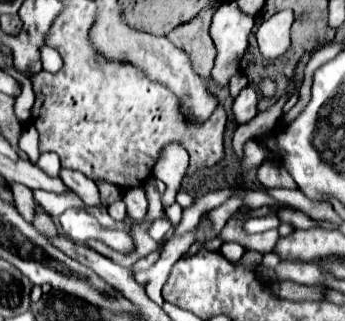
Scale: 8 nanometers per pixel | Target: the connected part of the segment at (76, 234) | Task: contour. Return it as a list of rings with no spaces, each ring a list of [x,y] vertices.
[[[66,209],[64,215],[58,217],[58,221],[60,221],[62,233],[68,235],[74,243],[84,245],[88,239],[100,239],[120,253],[132,253],[134,251],[134,243],[126,231],[124,231],[124,239],[118,239],[118,235],[114,231],[104,229],[84,209]]]

